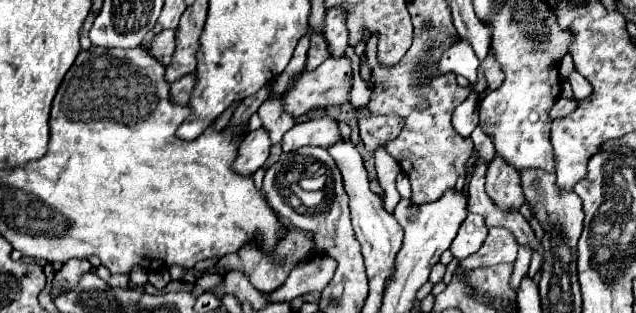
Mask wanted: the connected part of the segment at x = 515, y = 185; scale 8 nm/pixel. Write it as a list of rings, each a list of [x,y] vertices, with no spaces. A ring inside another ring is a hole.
[[[495,156],[487,166],[485,190],[501,210],[519,210],[525,204],[519,172],[499,156]]]

